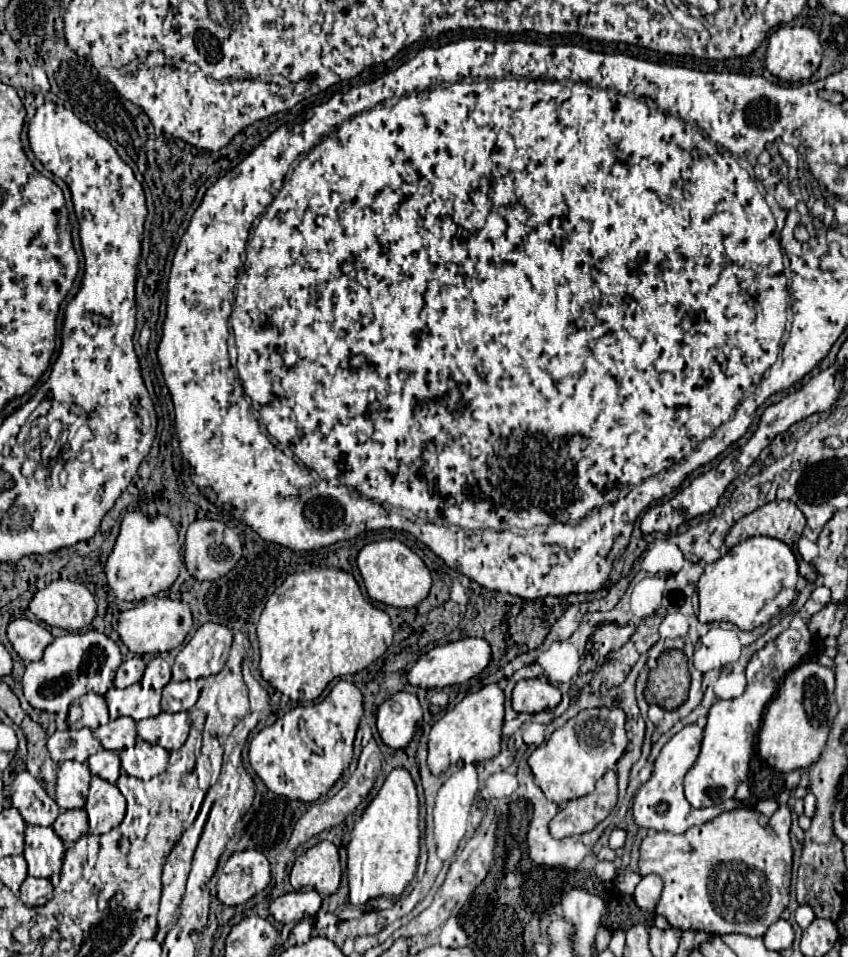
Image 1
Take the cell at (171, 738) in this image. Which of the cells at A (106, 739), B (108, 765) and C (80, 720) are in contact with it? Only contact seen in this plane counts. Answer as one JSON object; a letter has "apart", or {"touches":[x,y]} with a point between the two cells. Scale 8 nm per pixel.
{"A":{"touches":[136,730]},"B":"apart","C":"apart"}

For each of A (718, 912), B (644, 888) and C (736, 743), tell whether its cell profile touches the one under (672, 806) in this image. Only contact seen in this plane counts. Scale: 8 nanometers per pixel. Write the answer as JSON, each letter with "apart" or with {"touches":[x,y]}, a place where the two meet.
{"A":{"touches":[694,825]},"B":"apart","C":{"touches":[688,771]}}

